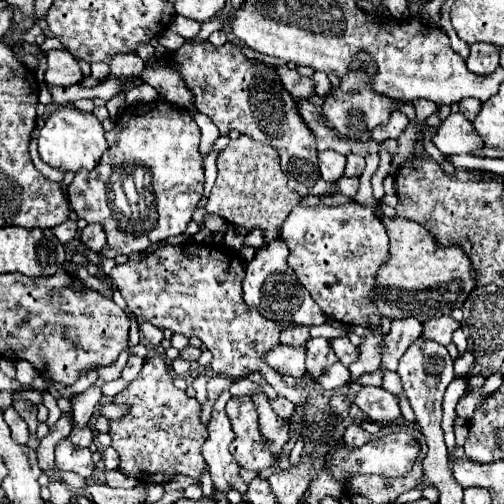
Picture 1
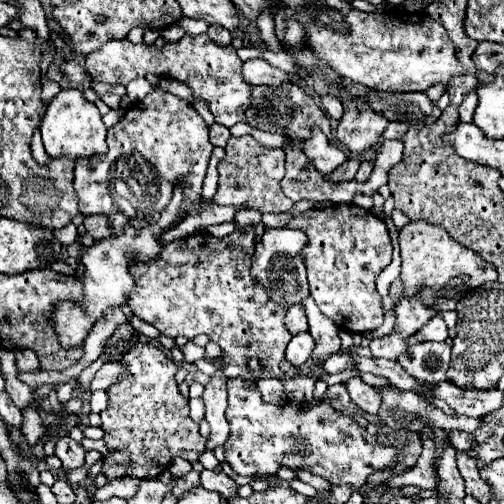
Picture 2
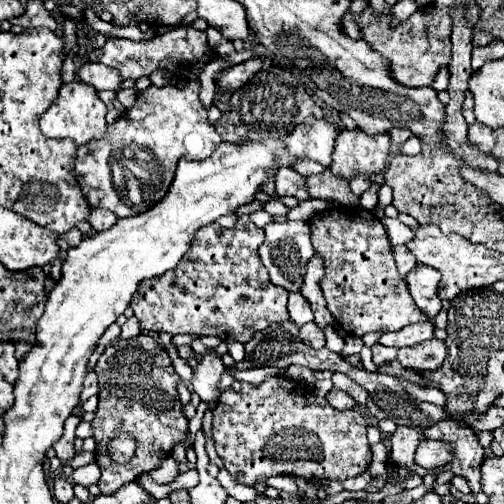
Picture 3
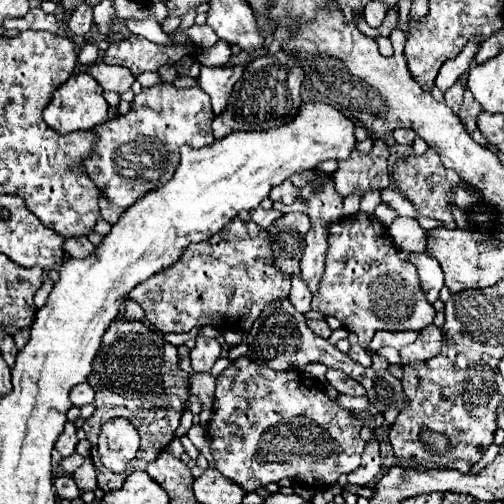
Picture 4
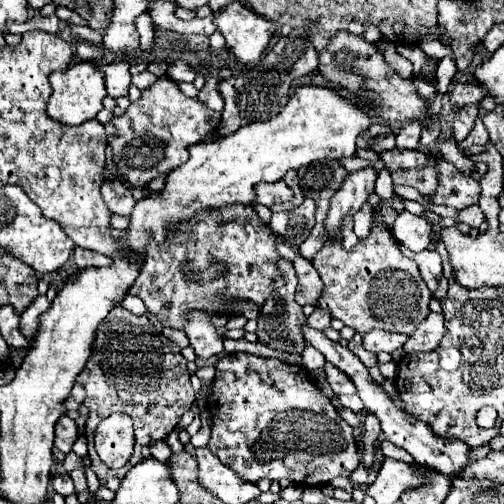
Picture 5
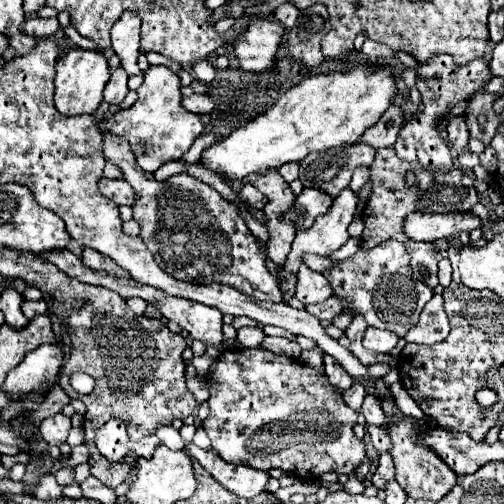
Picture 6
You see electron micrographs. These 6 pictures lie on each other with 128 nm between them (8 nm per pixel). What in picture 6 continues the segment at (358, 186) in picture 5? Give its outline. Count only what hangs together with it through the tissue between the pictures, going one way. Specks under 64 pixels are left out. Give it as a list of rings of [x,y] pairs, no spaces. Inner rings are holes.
[[[344,188],[344,192],[334,198],[328,212],[316,218],[312,228],[296,232],[296,238],[292,242],[292,256],[288,256],[288,270],[296,272],[296,268],[302,264],[304,252],[330,256],[342,244],[346,244],[350,238],[348,226],[356,214],[356,206],[358,194],[350,188]]]

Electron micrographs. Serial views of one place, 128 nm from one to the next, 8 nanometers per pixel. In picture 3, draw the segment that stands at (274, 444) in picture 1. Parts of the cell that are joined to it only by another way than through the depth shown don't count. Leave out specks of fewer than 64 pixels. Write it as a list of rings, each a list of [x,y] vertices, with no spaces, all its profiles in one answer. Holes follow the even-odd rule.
[[[242,216],[232,228],[222,228],[218,224],[208,224],[200,228],[192,240],[188,256],[180,264],[168,270],[164,276],[144,280],[132,298],[130,308],[140,320],[140,326],[148,332],[168,332],[176,334],[206,334],[216,336],[222,342],[238,340],[246,344],[260,330],[266,330],[272,324],[284,324],[288,320],[286,302],[288,292],[276,288],[268,280],[268,272],[258,258],[258,246],[264,242],[264,230],[252,224],[250,216]]]

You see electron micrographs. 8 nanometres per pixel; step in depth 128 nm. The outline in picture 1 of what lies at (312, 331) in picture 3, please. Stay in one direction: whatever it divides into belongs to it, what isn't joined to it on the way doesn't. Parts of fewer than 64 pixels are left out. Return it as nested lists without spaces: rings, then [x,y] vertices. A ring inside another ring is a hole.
[[[276,346],[264,354],[264,362],[282,376],[284,374],[302,376],[306,372],[304,358],[306,358],[304,348],[286,348],[286,346]]]

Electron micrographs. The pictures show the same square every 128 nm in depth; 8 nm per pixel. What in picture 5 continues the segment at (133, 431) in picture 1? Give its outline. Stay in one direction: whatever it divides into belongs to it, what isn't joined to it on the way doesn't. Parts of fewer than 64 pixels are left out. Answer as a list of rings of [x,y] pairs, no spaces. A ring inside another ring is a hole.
[[[116,304],[116,308],[106,316],[104,324],[100,324],[98,328],[98,336],[96,336],[96,348],[92,350],[92,356],[88,358],[86,364],[86,372],[80,374],[76,378],[76,384],[84,386],[88,392],[88,400],[84,402],[86,408],[90,410],[90,416],[86,420],[86,438],[88,438],[88,456],[92,460],[90,468],[96,472],[98,480],[102,486],[110,488],[110,490],[118,490],[120,480],[126,476],[126,468],[132,468],[136,462],[144,460],[146,456],[150,456],[148,444],[156,442],[156,440],[164,440],[180,422],[182,414],[186,410],[190,410],[196,402],[196,394],[192,392],[190,386],[190,372],[186,368],[186,360],[180,354],[180,348],[168,340],[164,334],[160,334],[156,330],[156,326],[150,322],[148,316],[134,316],[128,310],[124,310],[120,304]],[[114,412],[124,412],[134,420],[134,432],[136,432],[136,450],[134,456],[130,460],[128,466],[124,466],[122,470],[108,470],[102,460],[98,458],[96,450],[94,450],[94,442],[92,442],[92,434],[96,430],[96,426]]]

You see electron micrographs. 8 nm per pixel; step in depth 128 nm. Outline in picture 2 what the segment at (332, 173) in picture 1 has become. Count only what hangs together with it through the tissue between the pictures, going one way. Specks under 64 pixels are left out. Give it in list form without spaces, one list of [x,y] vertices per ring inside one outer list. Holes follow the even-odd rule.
[[[312,130],[312,138],[306,140],[304,152],[322,174],[332,174],[340,164],[348,160],[338,146],[328,144],[328,138],[320,130]]]

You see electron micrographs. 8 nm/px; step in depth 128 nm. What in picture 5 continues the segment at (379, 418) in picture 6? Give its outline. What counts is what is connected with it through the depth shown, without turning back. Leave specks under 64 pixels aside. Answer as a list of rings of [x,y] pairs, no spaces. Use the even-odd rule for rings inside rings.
[[[366,414],[364,416],[364,434],[362,434],[362,450],[364,450],[362,464],[366,470],[370,470],[374,464],[374,450],[376,450],[374,442],[380,438],[380,434],[382,434],[382,430],[380,430],[380,422],[376,420],[376,416]]]

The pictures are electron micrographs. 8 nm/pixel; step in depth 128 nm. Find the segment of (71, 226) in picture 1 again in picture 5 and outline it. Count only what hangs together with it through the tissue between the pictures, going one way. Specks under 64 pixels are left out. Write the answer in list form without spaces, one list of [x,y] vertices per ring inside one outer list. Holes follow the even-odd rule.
[[[80,246],[74,248],[74,262],[78,268],[88,268],[88,266],[108,266],[112,264],[108,256],[94,252],[94,250],[82,250]]]

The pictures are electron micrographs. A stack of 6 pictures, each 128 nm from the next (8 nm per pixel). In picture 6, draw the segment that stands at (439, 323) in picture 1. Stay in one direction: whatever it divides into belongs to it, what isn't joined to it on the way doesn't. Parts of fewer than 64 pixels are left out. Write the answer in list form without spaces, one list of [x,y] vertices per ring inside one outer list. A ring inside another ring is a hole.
[[[366,328],[366,334],[364,334],[364,340],[362,344],[368,348],[368,350],[374,350],[374,352],[382,352],[382,354],[388,354],[396,344],[398,344],[398,336],[388,332],[388,330],[376,330],[376,328]]]

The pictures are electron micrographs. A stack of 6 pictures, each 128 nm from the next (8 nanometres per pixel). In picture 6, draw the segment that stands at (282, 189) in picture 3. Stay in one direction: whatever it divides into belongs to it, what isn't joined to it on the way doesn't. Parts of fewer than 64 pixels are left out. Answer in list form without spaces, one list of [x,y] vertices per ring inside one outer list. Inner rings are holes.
[[[246,184],[246,186],[240,190],[240,196],[242,196],[248,204],[252,204],[254,208],[258,208],[258,210],[262,210],[262,208],[266,206],[266,202],[268,202],[268,198],[266,198],[258,188],[254,188],[252,184]]]

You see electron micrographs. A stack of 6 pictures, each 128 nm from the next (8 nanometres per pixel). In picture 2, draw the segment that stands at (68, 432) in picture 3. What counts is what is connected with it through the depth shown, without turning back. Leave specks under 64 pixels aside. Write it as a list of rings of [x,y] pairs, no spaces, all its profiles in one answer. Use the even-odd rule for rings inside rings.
[[[60,438],[56,444],[56,456],[62,460],[62,470],[74,470],[84,466],[84,454],[86,450],[82,448],[80,442],[74,442],[72,438]]]

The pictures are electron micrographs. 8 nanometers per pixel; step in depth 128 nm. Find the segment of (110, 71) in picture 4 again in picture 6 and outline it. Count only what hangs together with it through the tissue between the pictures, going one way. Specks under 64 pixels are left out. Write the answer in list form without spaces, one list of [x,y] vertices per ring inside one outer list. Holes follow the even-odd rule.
[[[116,68],[110,72],[110,80],[104,90],[104,100],[108,104],[120,104],[128,94],[128,74],[124,68]]]

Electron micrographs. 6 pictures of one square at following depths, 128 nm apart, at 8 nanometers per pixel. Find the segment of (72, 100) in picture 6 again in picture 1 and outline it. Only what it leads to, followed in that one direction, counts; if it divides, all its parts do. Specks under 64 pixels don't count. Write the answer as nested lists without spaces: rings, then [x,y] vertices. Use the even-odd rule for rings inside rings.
[[[60,106],[44,124],[38,134],[38,154],[40,160],[62,172],[94,170],[100,162],[100,156],[106,152],[106,140],[102,124],[94,114],[80,112],[72,106]]]

